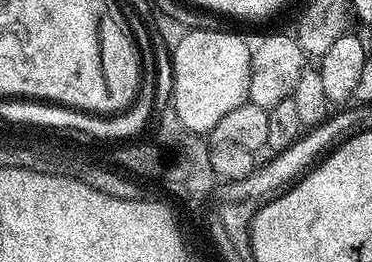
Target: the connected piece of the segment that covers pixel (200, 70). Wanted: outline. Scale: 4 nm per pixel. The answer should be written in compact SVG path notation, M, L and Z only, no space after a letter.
M187 30L186 36L180 42L179 47L172 52L174 59L174 111L178 114L177 122L187 130L194 132L197 136L205 136L207 133L213 132L216 121L220 121L220 117L224 117L224 113L232 113L232 109L236 109L240 104L247 102L250 94L250 53L252 47L248 42L245 43L238 35L233 35L230 31L194 31Z

